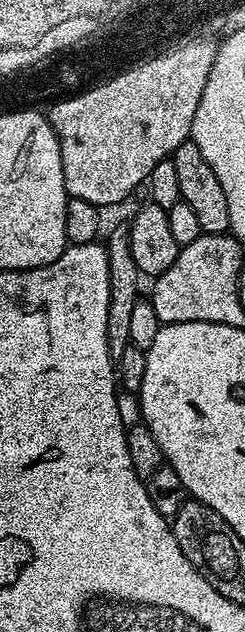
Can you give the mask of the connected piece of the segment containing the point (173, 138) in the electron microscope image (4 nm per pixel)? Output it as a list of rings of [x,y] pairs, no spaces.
[[[211,37],[206,43],[190,43],[159,62],[115,80],[115,83],[109,84],[104,78],[70,97],[52,102],[49,118],[61,149],[61,169],[68,196],[106,209],[129,198],[138,187],[142,188],[153,173],[153,165],[174,155],[177,145],[190,140],[193,113],[197,113],[201,93],[205,93],[205,81],[209,81],[216,50],[216,40]]]

